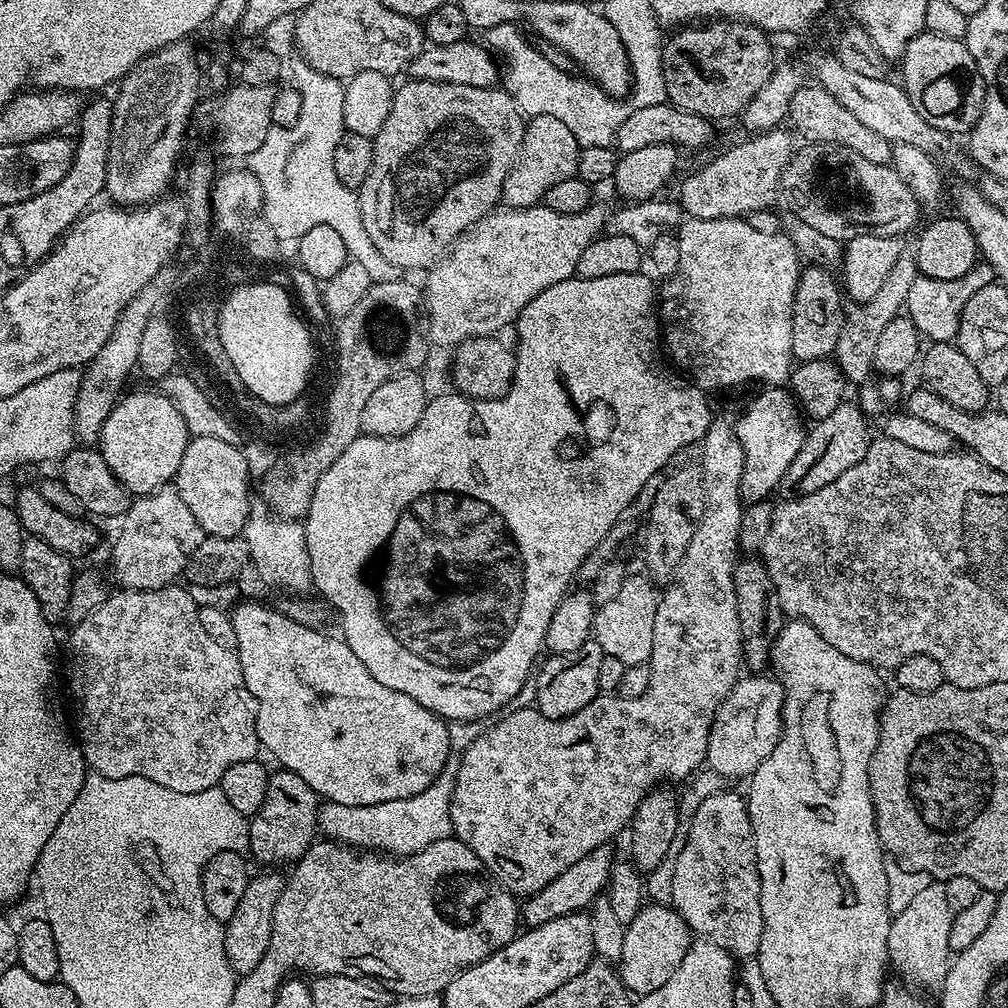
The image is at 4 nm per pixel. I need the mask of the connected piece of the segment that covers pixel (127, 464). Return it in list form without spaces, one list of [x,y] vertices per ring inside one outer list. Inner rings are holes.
[[[163,391],[130,392],[121,395],[110,410],[100,431],[98,451],[129,494],[147,496],[175,481],[190,437],[182,414],[178,414],[178,406]]]

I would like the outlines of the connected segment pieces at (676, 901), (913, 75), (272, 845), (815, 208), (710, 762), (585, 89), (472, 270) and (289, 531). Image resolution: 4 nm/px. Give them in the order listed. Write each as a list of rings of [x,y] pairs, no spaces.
[[[732,790],[711,795],[699,806],[686,831],[688,837],[674,869],[671,907],[700,940],[722,946],[734,958],[755,957],[764,919],[747,799]]]
[[[923,31],[909,44],[908,51],[902,57],[903,64],[904,69],[901,70],[899,79],[902,81],[904,93],[910,98],[910,102],[914,102],[914,110],[918,110],[918,114],[922,114],[922,118],[938,130],[949,134],[971,133],[984,109],[986,82],[978,70],[978,62],[974,62],[974,54],[970,54],[968,45],[963,40],[942,38],[938,34]]]
[[[287,770],[273,771],[266,782],[266,798],[262,806],[258,806],[256,815],[246,824],[246,848],[249,853],[252,851],[251,859],[264,864],[260,866],[295,865],[317,843],[321,807],[321,797],[306,786],[298,774]]]
[[[809,143],[793,155],[792,161],[780,179],[779,195],[784,196],[788,203],[787,211],[791,215],[802,218],[806,226],[814,226],[818,234],[826,234],[826,238],[834,238],[847,242],[855,236],[899,236],[903,237],[916,223],[919,225],[922,205],[910,194],[910,186],[898,178],[896,169],[888,164],[875,164],[862,158],[854,150],[836,147],[834,145]]]
[[[745,675],[736,681],[730,694],[726,694],[718,706],[712,716],[708,739],[706,764],[709,769],[727,778],[751,778],[774,750],[780,740],[780,731],[784,729],[784,688],[779,679],[769,676]]]
[[[515,23],[494,26],[486,33],[486,44],[489,49],[495,50],[502,57],[503,87],[515,100],[521,113],[528,118],[533,116],[558,118],[570,129],[570,134],[574,134],[581,149],[613,147],[618,126],[622,126],[620,102],[608,96],[589,79],[579,80],[577,77],[579,75],[558,70],[543,56],[541,49],[537,45],[532,45],[516,27]]]
[[[543,206],[504,208],[485,216],[475,228],[461,236],[444,259],[439,260],[427,273],[426,324],[431,339],[455,346],[471,336],[500,334],[507,324],[508,327],[515,325],[522,310],[534,298],[538,298],[542,290],[563,280],[571,280],[576,275],[578,257],[582,255],[582,250],[586,250],[586,246],[590,246],[601,235],[605,224],[606,212],[599,206],[587,208],[573,216],[554,214],[554,210]]]
[[[253,499],[249,503],[247,524],[242,538],[247,542],[248,555],[259,578],[266,584],[304,594],[312,588],[309,547],[306,546],[304,525],[299,521],[282,519],[272,513],[264,500]]]

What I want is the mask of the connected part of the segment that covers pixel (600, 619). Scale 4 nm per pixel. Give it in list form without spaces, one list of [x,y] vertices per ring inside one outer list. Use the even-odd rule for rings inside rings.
[[[628,574],[622,590],[610,602],[597,607],[592,624],[594,638],[602,646],[605,656],[620,659],[629,664],[648,664],[654,650],[654,614],[658,599],[657,585],[647,575]]]

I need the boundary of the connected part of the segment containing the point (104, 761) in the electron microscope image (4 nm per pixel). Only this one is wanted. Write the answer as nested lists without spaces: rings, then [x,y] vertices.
[[[180,586],[155,588],[154,590],[142,590],[141,592],[120,590],[117,591],[117,596],[116,593],[109,595],[108,600],[102,602],[102,606],[98,606],[98,610],[94,610],[89,616],[82,618],[82,622],[71,629],[72,637],[68,640],[68,688],[72,691],[73,702],[76,703],[76,724],[74,720],[74,732],[78,737],[80,750],[84,754],[84,763],[93,773],[95,773],[95,775],[105,776],[106,778],[141,776],[142,778],[150,778],[150,782],[158,782],[162,786],[166,786],[166,790],[174,790],[175,792],[181,792],[182,794],[194,794],[195,792],[201,792],[207,788],[217,787],[222,778],[222,774],[226,774],[226,770],[230,770],[230,766],[234,766],[234,762],[246,762],[247,760],[257,759],[258,753],[261,751],[261,746],[260,739],[258,738],[258,730],[256,729],[256,700],[252,697],[250,690],[246,686],[246,678],[242,678],[242,662],[238,659],[233,649],[222,646],[208,637],[206,630],[202,626],[202,622],[198,622],[200,605],[194,602],[194,598],[190,598],[187,587],[176,587]]]

